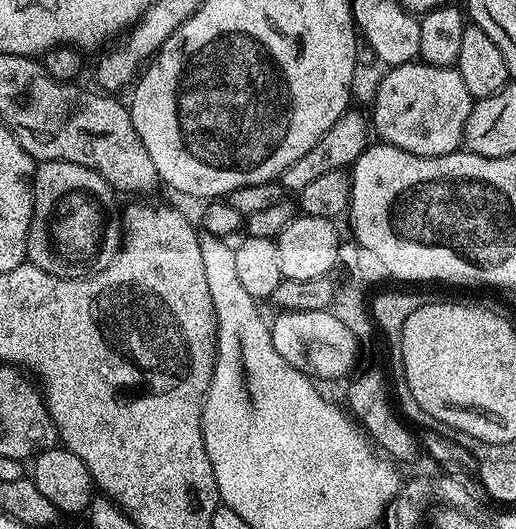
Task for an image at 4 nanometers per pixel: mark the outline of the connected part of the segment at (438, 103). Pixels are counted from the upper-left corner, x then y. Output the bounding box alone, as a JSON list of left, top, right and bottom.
[371,61,475,155]

